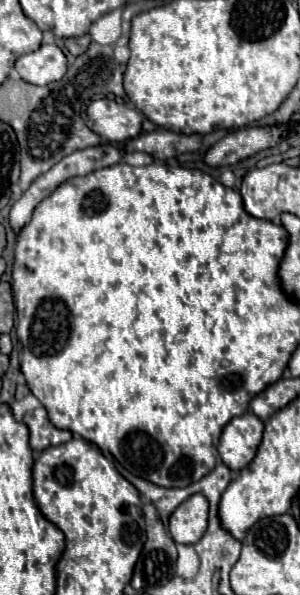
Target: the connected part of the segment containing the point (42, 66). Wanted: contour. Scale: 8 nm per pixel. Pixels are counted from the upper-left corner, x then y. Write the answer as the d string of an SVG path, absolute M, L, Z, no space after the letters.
M42 45L38 51L22 55L16 61L16 71L32 85L48 85L64 77L68 61L58 45Z

